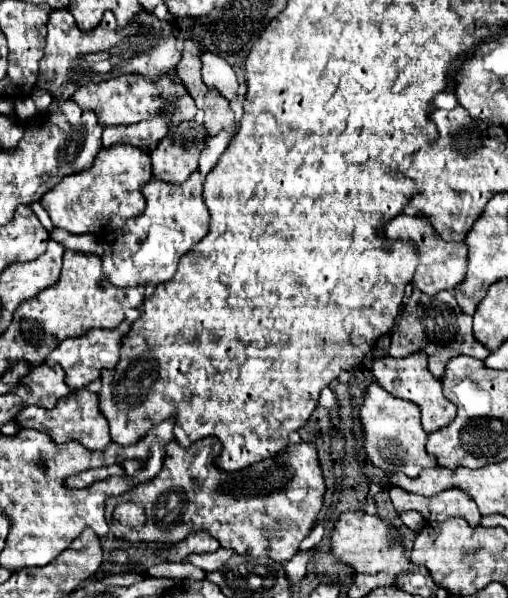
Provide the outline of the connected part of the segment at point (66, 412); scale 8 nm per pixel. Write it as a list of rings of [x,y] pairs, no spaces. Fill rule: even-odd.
[[[78,389],[78,391],[70,393],[68,397],[62,397],[58,401],[56,409],[52,409],[52,411],[46,411],[42,407],[34,407],[34,405],[24,407],[16,415],[16,425],[20,429],[46,431],[46,435],[50,435],[50,439],[54,439],[58,445],[62,445],[66,441],[78,441],[86,449],[102,449],[102,447],[110,445],[108,423],[102,417],[102,413],[98,411],[98,395],[88,389]]]

